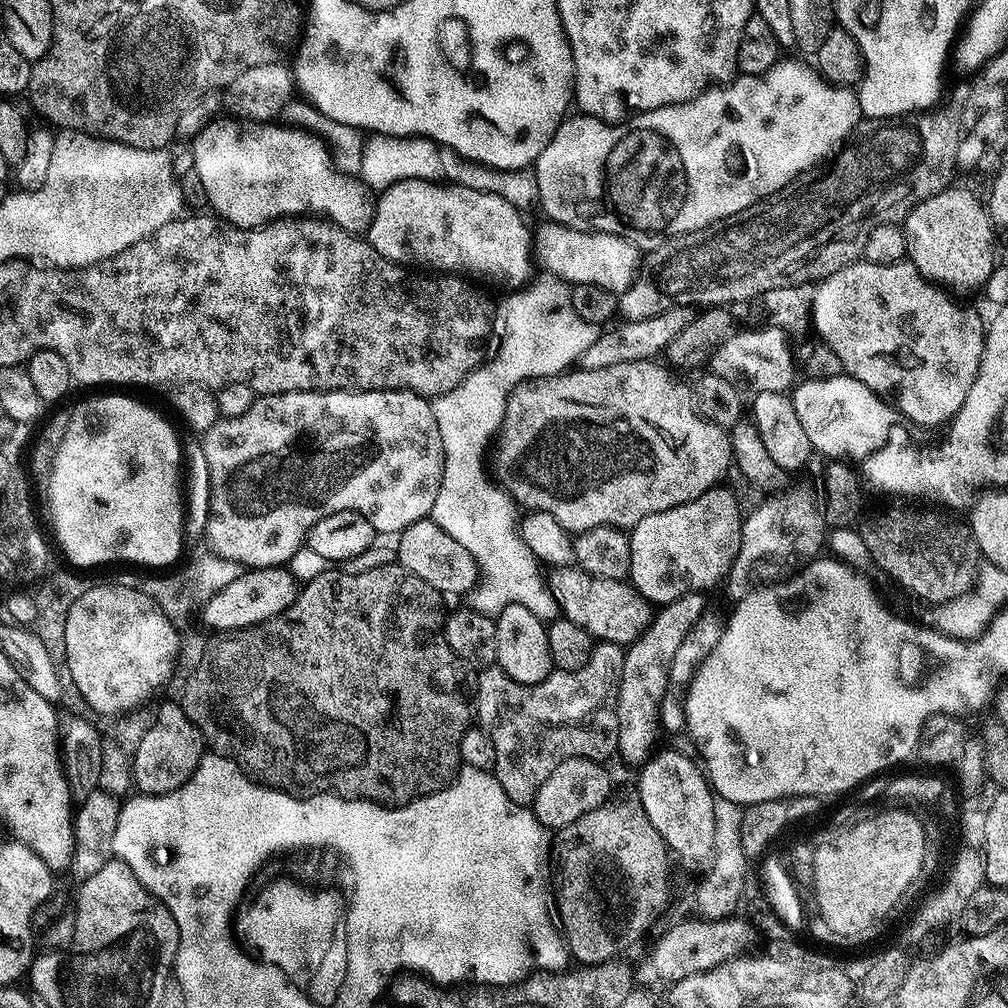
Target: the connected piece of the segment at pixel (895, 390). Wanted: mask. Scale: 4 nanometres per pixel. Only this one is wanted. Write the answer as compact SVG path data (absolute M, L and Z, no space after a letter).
M861 258L815 285L810 324L820 335L819 343L841 359L847 375L891 402L903 419L905 416L932 428L935 424L947 425L962 402L966 402L984 353L985 321L959 308L951 299L955 300L945 289L926 279L907 258L896 264L871 264Z

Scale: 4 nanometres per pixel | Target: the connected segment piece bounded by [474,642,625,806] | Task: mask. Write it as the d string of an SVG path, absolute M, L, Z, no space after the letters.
M597 643L590 654L590 662L586 662L586 666L582 666L582 670L574 670L573 672L553 670L545 680L537 684L514 682L514 678L510 678L510 674L506 674L498 666L479 669L478 675L480 677L477 680L475 677L474 680L474 712L478 717L479 727L484 728L486 734L490 734L490 742L494 742L494 754L496 755L494 774L498 778L502 790L506 790L506 798L510 798L515 804L531 805L533 798L536 797L538 790L542 786L542 782L546 782L546 778L550 778L550 774L554 774L554 769L557 766L562 766L562 762L566 762L566 758L590 758L591 760L604 762L607 761L607 756L615 757L617 755L618 714L616 713L616 703L618 702L618 690L620 689L620 679L622 678L624 654L625 649L619 644Z

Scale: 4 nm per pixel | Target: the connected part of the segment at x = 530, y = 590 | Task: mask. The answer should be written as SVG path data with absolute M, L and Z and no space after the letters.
M543 279L537 284L532 282L519 290L509 291L512 293L498 304L494 312L494 328L498 333L498 340L500 336L500 345L497 346L496 353L493 356L491 353L479 368L473 370L458 386L454 386L454 390L431 401L434 422L438 422L438 434L442 434L444 451L442 486L432 507L431 519L435 520L438 526L442 526L442 530L446 530L446 534L450 534L454 542L466 546L466 550L470 550L474 558L478 579L470 593L471 607L477 612L495 618L506 606L517 604L526 606L526 610L530 610L530 614L534 614L539 620L551 622L558 616L554 594L548 588L545 573L540 573L542 571L540 561L520 536L516 501L490 479L490 472L486 467L486 452L484 456L484 447L487 444L489 447L499 433L500 425L504 423L506 402L512 391L519 384L525 384L527 380L561 375L565 370L571 369L579 361L580 356L586 354L586 350L590 350L594 342L592 332L597 325L582 322L582 318L578 318L578 313L574 310L571 287L563 280Z

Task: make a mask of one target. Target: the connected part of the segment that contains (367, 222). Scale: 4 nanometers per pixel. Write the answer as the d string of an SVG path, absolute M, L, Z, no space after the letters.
M213 118L190 144L193 169L198 178L202 178L211 211L219 219L235 224L237 228L261 228L263 224L270 224L274 220L312 213L324 218L338 218L340 228L347 232L367 233L372 225L373 197L368 197L369 189L357 177L342 176L336 171L331 153L319 137L276 122L220 119Z

